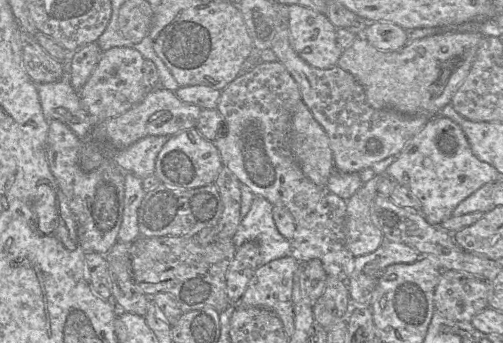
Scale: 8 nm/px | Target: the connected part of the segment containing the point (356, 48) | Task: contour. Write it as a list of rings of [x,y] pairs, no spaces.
[[[447,29],[407,42],[399,50],[382,51],[359,35],[343,50],[337,65],[359,82],[371,107],[430,117],[451,104],[455,92],[471,69],[483,36],[475,30]]]

